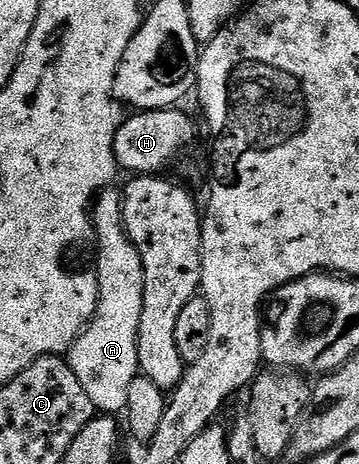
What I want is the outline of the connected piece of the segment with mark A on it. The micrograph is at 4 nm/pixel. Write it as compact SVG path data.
M103 190L98 193L93 204L93 240L99 243L99 301L95 317L71 345L69 363L73 374L77 374L77 382L81 382L85 394L89 394L89 402L93 402L95 409L103 414L119 414L125 409L129 386L135 376L140 375L139 327L143 305L143 267L141 254L127 237L123 225L123 197L118 191Z

